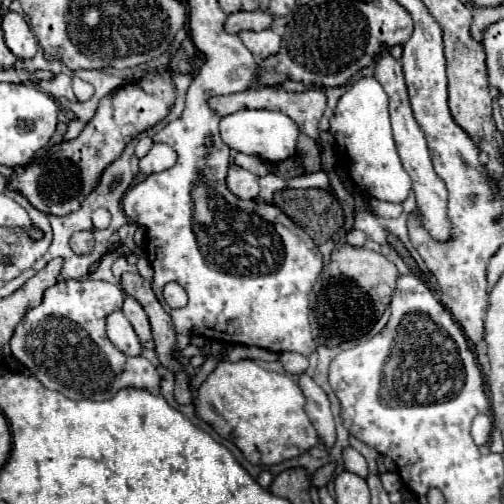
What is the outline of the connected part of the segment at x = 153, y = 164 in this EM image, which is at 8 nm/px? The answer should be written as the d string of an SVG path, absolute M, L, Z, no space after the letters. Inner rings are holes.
M153 144L149 154L139 160L139 172L141 174L151 174L151 172L161 172L173 167L177 162L175 150L167 144Z

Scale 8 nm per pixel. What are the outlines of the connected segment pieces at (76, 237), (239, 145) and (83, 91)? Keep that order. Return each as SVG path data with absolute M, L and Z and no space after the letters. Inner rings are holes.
M81 230L77 234L73 234L71 238L71 246L75 254L89 254L89 250L93 250L95 242L93 242L93 230Z
M239 110L237 114L229 114L221 118L219 132L221 132L221 140L229 148L251 156L257 154L267 162L281 162L293 156L299 138L297 124L279 110Z
M77 76L71 78L71 84L73 84L75 96L77 96L81 102L83 102L83 100L89 100L89 98L93 96L93 86L87 84L87 82L83 82L83 80L79 80Z

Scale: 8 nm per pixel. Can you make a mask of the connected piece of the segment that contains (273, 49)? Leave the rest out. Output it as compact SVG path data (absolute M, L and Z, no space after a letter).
M271 28L261 30L261 32L241 32L239 38L249 48L249 52L259 58L275 56L279 52L279 44L281 44L281 38Z

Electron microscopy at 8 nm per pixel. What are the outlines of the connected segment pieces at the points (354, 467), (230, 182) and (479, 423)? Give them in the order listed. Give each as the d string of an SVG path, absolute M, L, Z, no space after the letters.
M347 448L343 452L343 456L345 456L345 470L347 472L353 472L353 474L357 474L361 478L367 478L367 462L365 462L365 458L357 450Z
M235 164L229 166L229 174L227 174L227 186L229 190L239 196L241 200L253 200L259 194L259 184L257 184L257 176L251 174L245 168L239 168Z
M479 414L475 420L473 420L473 426L471 426L471 436L475 440L477 446L483 446L489 442L491 438L491 430L493 430L493 420L489 414Z

